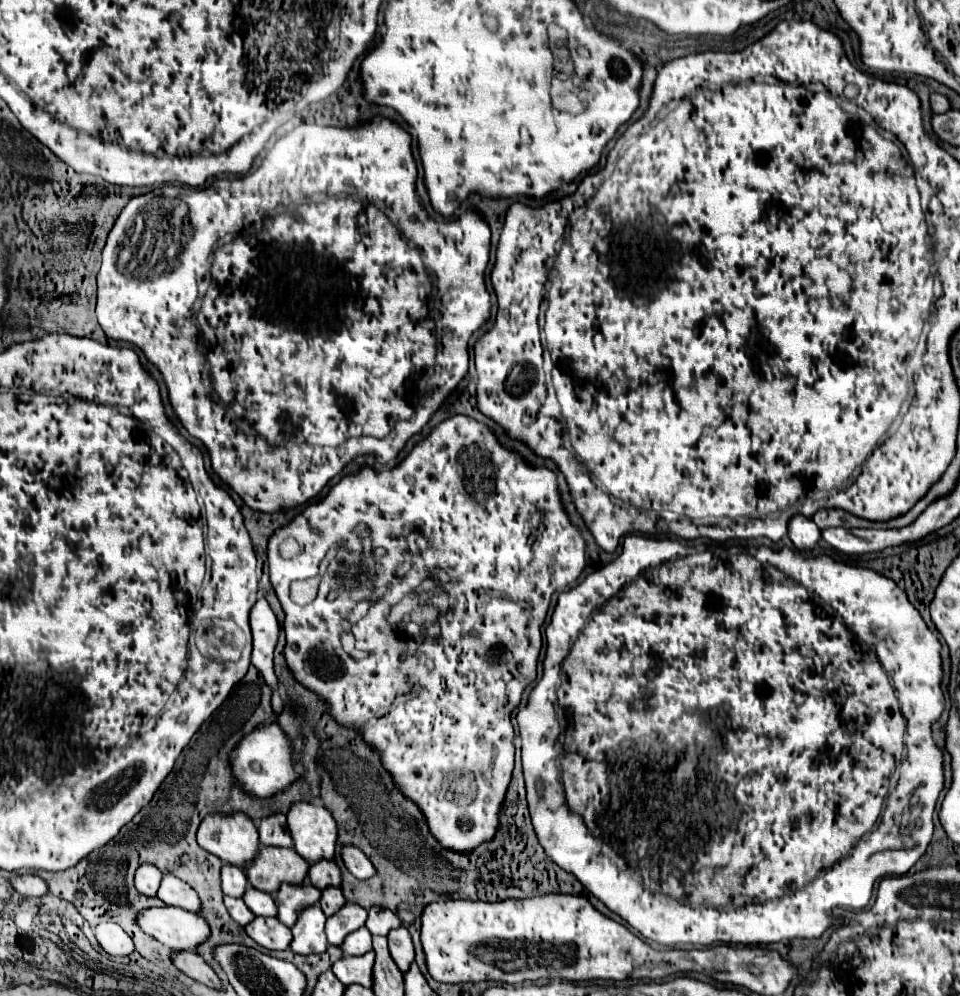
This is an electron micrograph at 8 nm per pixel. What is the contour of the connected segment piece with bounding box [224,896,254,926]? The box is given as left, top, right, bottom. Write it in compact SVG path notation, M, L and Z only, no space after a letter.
M224 896L224 906L228 908L228 914L230 914L240 926L246 926L246 924L254 918L254 914L248 910L248 906L244 904L242 898L236 900L236 898L232 898L232 896Z

